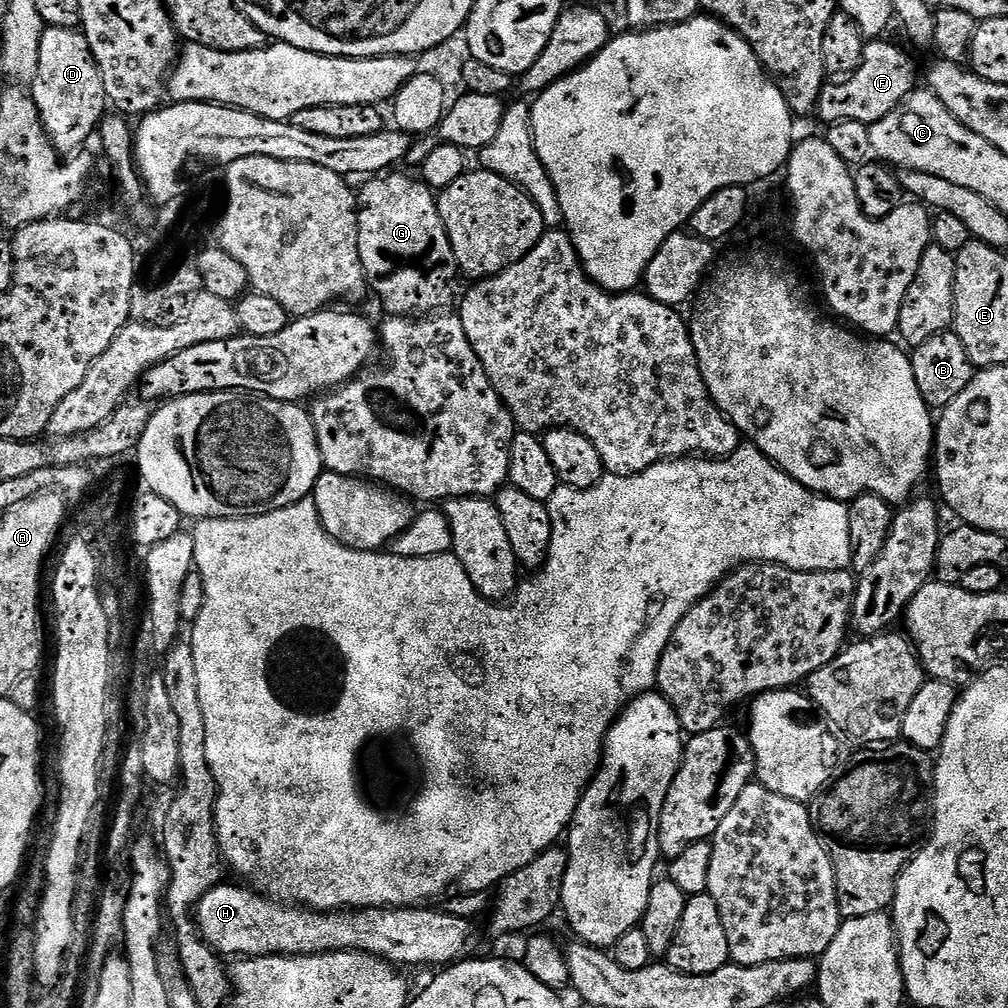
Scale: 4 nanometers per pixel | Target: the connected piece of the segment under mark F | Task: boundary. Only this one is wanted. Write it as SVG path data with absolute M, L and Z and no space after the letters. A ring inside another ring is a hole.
M872 38L864 45L864 61L858 70L839 82L825 83L815 115L821 116L825 125L849 120L871 126L903 104L916 87L916 68L911 58L898 45L891 44L888 38Z

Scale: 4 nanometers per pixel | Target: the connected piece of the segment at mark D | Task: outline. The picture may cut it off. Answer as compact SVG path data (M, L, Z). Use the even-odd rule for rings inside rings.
M45 27L42 34L42 46L38 46L38 74L30 82L30 95L34 106L40 111L40 121L55 146L61 154L76 154L88 139L93 139L99 129L101 120L109 111L106 86L102 86L102 74L98 70L98 62L94 62L94 54L90 50L90 42L86 42L80 28Z

